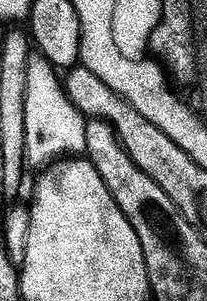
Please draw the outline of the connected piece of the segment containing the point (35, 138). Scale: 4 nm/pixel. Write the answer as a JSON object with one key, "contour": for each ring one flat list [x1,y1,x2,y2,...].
{"contour":[[31,54,27,61,27,93,24,97,24,137,26,162,32,168,45,169,59,157,82,157,86,154,87,116,76,109,66,96,59,72,43,55]]}

